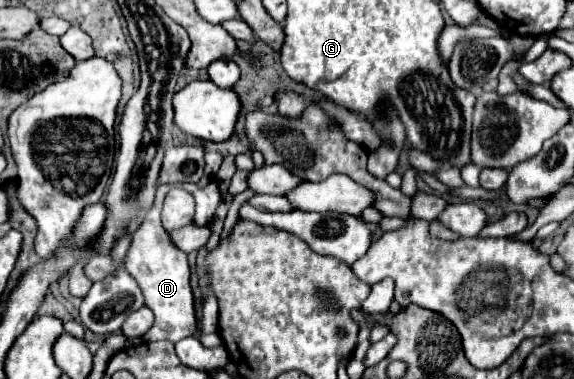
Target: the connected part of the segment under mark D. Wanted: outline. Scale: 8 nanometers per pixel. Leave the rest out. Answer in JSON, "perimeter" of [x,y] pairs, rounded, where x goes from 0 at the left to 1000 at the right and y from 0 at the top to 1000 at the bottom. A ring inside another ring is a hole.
{"perimeter":[[[284,485],[274,496],[270,533],[263,554],[253,565],[249,591],[232,612],[232,639],[228,654],[218,675],[214,707],[239,739],[246,755],[253,807],[270,828],[270,850],[260,865],[256,881],[249,881],[249,897],[267,902],[267,897],[294,897],[294,902],[312,902],[315,892],[326,892],[340,876],[340,813],[336,813],[336,776],[329,755],[329,697],[326,697],[326,670],[308,660],[298,633],[291,607],[284,607],[280,591],[280,544],[287,512],[301,491]]]}

